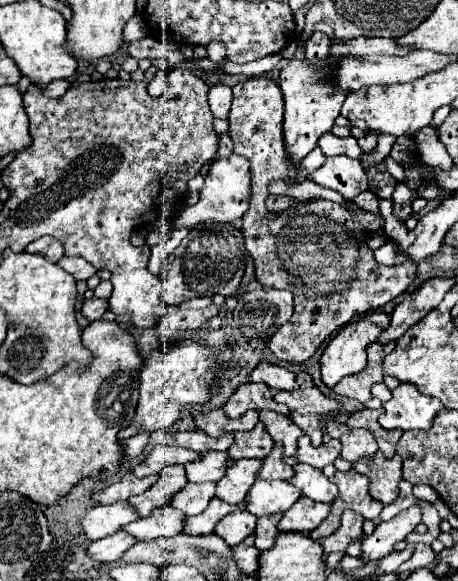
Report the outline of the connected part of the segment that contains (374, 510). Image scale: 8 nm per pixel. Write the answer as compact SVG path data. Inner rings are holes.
M355 470L349 472L337 472L329 478L337 484L339 496L333 500L333 512L329 518L321 524L321 532L311 532L313 540L319 540L319 536L325 536L325 532L333 532L339 528L339 518L345 510L353 510L363 514L367 520L373 520L379 516L383 506L369 496L369 480Z

